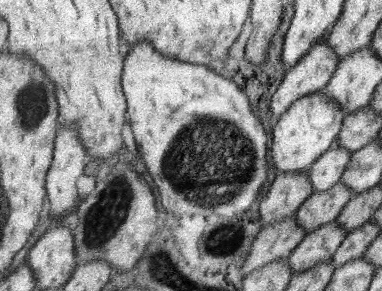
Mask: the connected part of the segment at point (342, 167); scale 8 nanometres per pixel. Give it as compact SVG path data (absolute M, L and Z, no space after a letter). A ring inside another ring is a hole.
M335 145L318 157L308 173L315 193L325 192L340 183L349 162L352 162L352 154L352 150L345 150L342 146Z

